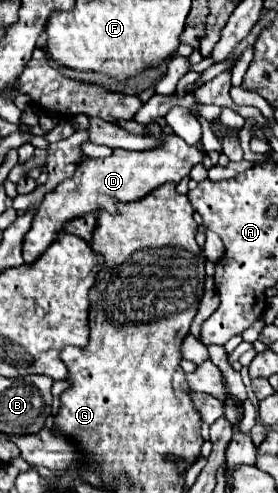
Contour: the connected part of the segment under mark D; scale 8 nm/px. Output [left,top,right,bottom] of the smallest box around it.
[23,125,207,265]

